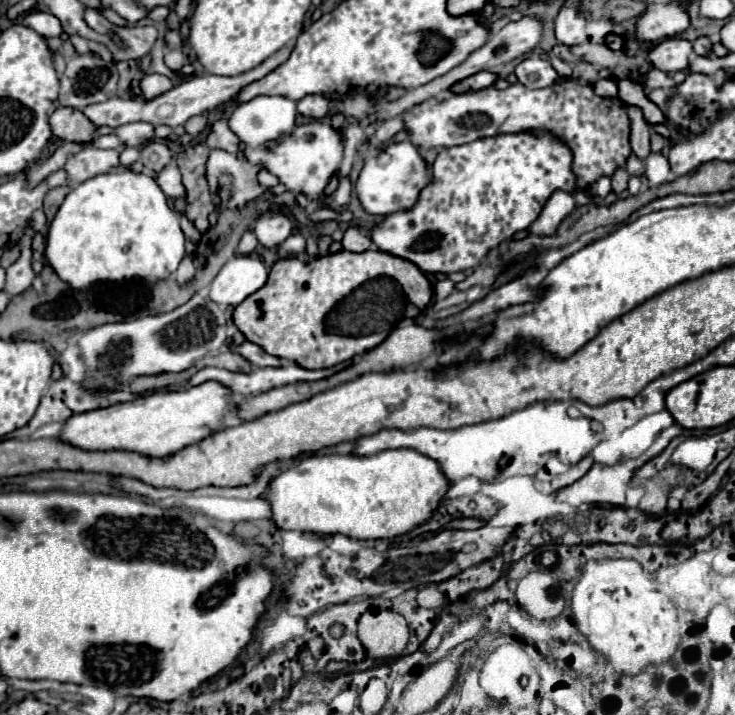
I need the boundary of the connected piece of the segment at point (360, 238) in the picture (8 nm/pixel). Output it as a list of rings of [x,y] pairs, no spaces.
[[[349,227],[345,231],[345,237],[341,243],[343,243],[345,251],[353,251],[353,253],[363,253],[363,251],[371,249],[371,239],[367,235],[363,235],[357,227]]]

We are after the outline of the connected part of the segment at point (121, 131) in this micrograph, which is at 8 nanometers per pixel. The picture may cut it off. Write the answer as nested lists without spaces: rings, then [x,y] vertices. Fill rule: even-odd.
[[[137,121],[137,123],[121,125],[121,127],[113,129],[111,133],[115,133],[125,147],[143,147],[145,143],[149,143],[153,139],[153,125]]]

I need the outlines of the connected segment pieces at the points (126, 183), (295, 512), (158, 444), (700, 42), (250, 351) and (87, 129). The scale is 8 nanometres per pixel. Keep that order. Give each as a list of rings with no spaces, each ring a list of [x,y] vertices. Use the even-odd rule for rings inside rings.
[[[129,169],[97,175],[77,185],[59,207],[53,223],[49,225],[45,257],[53,271],[71,289],[87,291],[95,283],[121,283],[125,279],[163,281],[169,279],[179,261],[185,257],[185,235],[179,225],[179,217],[167,205],[165,193],[155,179],[147,173],[133,173]]]
[[[393,449],[371,457],[311,455],[275,477],[267,495],[263,497],[273,505],[273,521],[283,531],[295,529],[315,535],[341,533],[355,539],[393,539],[397,535],[409,533],[417,525],[427,523],[449,487],[451,483],[435,459],[429,459],[427,455],[421,455],[413,449]]]
[[[209,381],[185,391],[153,391],[139,395],[129,403],[73,415],[65,421],[57,437],[83,451],[121,449],[149,457],[165,457],[173,455],[173,451],[181,451],[181,447],[187,447],[189,443],[197,443],[197,439],[205,439],[205,435],[219,427],[223,415],[229,411],[235,411],[235,405],[229,403],[229,391],[223,385]]]
[[[705,36],[699,37],[693,42],[694,51],[700,56],[708,56],[712,54],[712,42]]]
[[[245,341],[241,345],[241,353],[245,359],[249,359],[255,367],[281,367],[281,359],[279,357],[273,357],[269,355],[263,347],[255,345],[255,343],[249,343]]]
[[[59,107],[49,119],[53,135],[61,141],[73,141],[79,145],[91,145],[97,127],[77,109]]]

